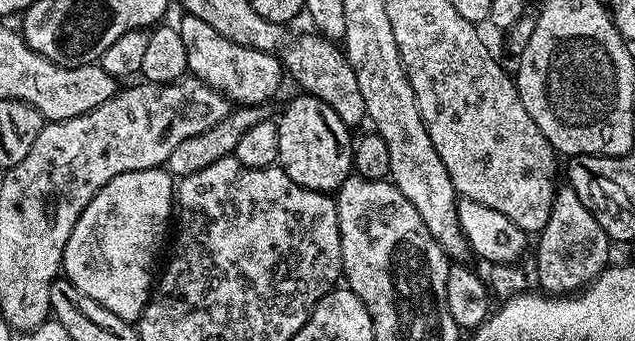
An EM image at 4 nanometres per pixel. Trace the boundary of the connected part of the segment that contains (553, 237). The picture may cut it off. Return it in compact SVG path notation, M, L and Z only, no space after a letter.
M560 187L556 190L556 198L550 211L550 219L546 227L538 235L540 241L536 245L534 260L538 267L539 288L548 295L571 295L591 283L609 264L608 246L610 240L606 231L598 225L598 220L583 206L582 201L569 187Z

